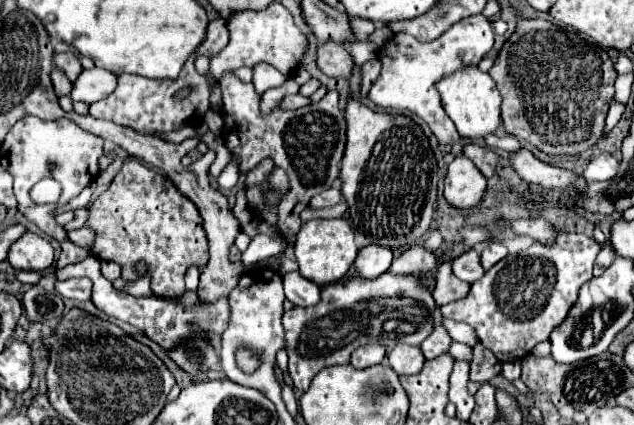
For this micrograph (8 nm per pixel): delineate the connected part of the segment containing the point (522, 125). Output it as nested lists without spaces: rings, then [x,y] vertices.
[[[518,19],[514,35],[502,45],[490,75],[502,95],[504,129],[546,155],[578,155],[604,137],[604,119],[614,97],[616,71],[602,47],[592,45],[576,33],[564,31],[546,19]]]

